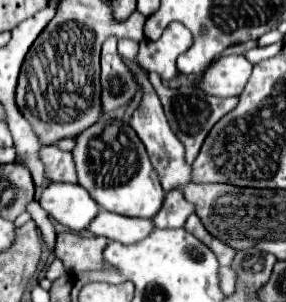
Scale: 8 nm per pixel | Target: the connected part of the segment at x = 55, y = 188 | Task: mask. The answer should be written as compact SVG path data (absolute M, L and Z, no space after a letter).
M49 183L39 203L51 217L73 231L85 231L101 209L81 185L73 183Z

